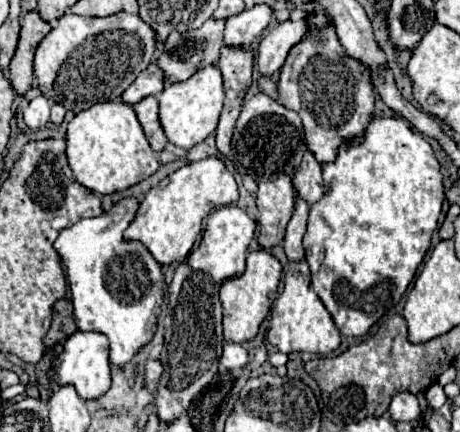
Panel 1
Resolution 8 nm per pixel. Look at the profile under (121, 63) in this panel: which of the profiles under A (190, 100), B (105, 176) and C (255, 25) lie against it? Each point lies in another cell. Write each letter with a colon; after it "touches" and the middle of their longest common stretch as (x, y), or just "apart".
A: apart
B: touches (97, 103)
C: apart

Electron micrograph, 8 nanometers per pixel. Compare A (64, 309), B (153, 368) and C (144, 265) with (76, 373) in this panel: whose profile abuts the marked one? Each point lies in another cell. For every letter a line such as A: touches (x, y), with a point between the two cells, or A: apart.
A: touches (68, 336)
B: apart
C: touches (106, 339)

